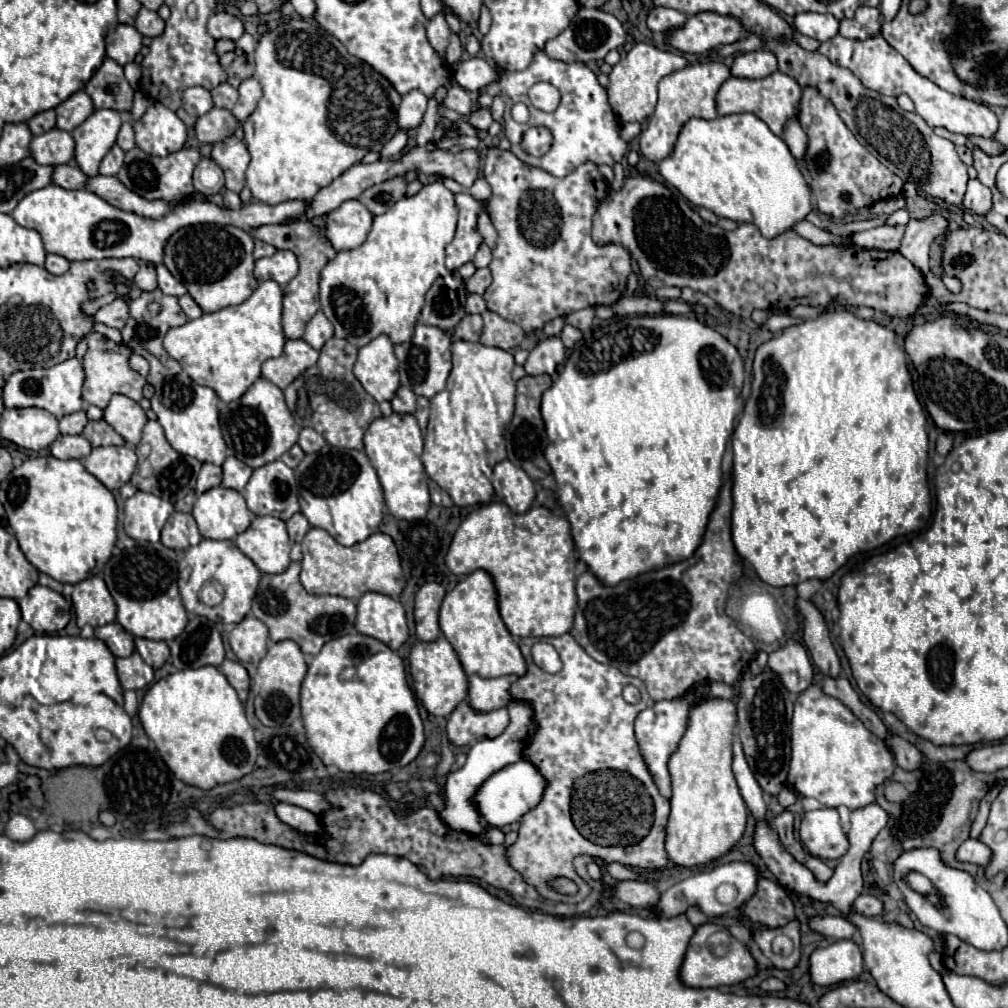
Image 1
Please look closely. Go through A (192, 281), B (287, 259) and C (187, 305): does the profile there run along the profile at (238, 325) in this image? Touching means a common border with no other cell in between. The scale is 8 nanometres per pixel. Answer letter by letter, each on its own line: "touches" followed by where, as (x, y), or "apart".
A: touches (234, 305)
B: touches (272, 280)
C: touches (196, 317)

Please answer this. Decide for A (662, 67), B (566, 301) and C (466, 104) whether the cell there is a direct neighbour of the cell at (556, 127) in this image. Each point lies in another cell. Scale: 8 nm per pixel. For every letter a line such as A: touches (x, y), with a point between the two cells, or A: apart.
A: touches (611, 106)
B: touches (548, 171)
C: apart

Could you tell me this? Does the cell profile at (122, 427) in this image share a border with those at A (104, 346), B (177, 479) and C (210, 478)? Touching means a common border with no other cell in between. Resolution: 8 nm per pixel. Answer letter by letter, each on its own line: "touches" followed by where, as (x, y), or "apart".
A: touches (123, 395)
B: touches (141, 433)
C: apart

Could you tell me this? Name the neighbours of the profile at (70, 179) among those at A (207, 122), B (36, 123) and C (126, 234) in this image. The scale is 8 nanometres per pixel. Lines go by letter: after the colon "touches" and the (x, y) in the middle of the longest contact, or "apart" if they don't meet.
A: apart
B: apart
C: touches (67, 188)

